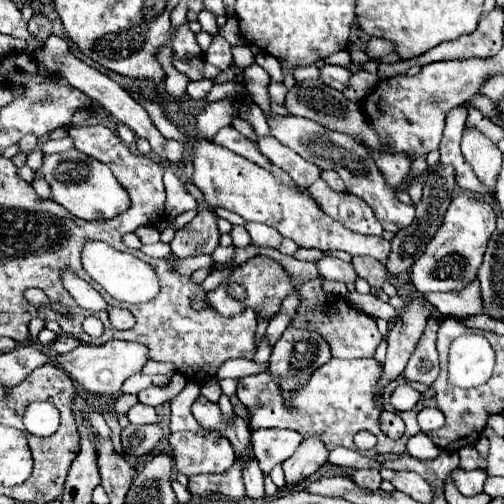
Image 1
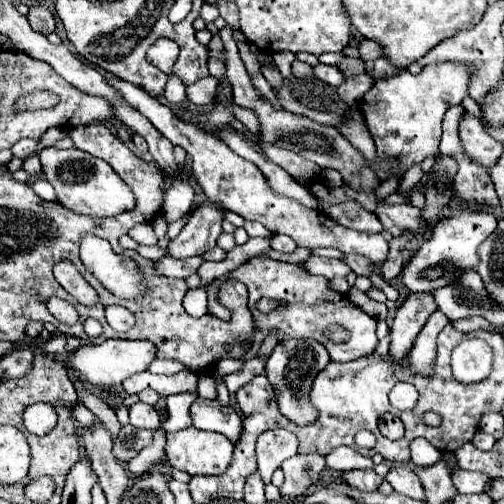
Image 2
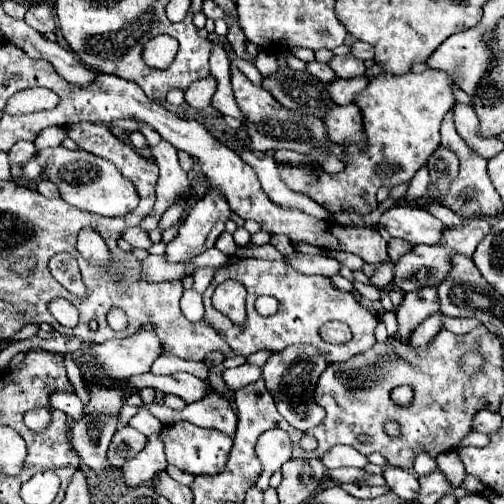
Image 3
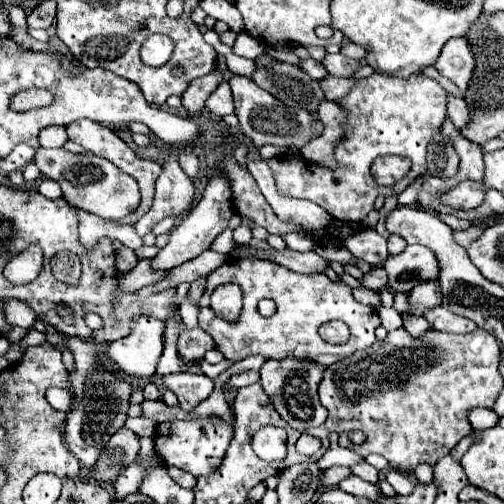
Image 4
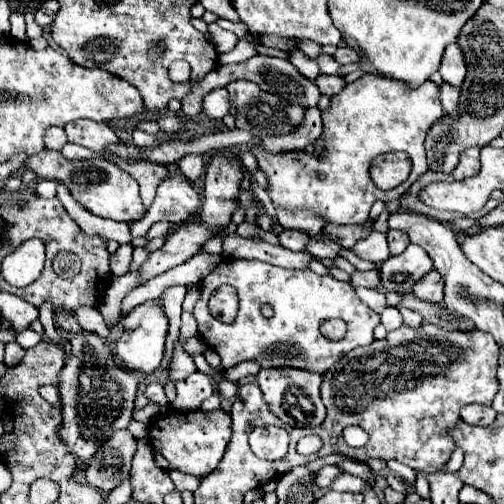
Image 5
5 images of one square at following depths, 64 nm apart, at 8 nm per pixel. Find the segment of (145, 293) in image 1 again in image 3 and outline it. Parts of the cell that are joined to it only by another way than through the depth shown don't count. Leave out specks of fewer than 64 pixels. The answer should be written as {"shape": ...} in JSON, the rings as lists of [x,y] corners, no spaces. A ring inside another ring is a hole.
{"shape":[[[82,228],[78,234],[78,252],[94,264],[108,264],[110,252],[102,240],[102,236],[92,228]]]}

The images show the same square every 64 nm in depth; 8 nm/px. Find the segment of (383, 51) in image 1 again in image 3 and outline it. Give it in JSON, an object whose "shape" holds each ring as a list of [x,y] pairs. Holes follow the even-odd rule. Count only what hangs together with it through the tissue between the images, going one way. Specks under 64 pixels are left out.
{"shape":[[[356,40],[356,42],[350,44],[350,54],[366,62],[366,60],[372,60],[374,58],[374,48],[370,44],[366,44],[366,42]]]}

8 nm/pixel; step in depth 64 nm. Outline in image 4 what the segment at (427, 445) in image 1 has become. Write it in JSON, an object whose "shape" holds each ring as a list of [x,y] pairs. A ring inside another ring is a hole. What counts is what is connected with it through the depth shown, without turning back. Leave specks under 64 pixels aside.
{"shape":[[[420,464],[420,466],[414,470],[414,476],[416,476],[418,484],[430,484],[430,482],[432,482],[432,466]]]}

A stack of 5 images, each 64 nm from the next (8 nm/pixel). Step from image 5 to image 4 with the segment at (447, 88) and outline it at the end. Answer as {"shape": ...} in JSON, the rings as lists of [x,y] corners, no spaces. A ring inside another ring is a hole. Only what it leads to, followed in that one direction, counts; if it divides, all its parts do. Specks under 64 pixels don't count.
{"shape":[[[448,94],[448,104],[446,104],[446,108],[448,108],[448,118],[452,120],[452,124],[454,124],[458,130],[468,124],[470,112],[468,112],[468,108],[466,108],[466,102],[464,102],[460,96]]]}

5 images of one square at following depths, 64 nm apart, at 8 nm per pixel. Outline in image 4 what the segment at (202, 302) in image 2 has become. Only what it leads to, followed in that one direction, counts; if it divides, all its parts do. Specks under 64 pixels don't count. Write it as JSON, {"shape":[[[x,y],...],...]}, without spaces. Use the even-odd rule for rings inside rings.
{"shape":[[[184,298],[184,302],[180,304],[180,316],[186,328],[196,328],[198,326],[198,306],[192,304],[188,298]]]}

